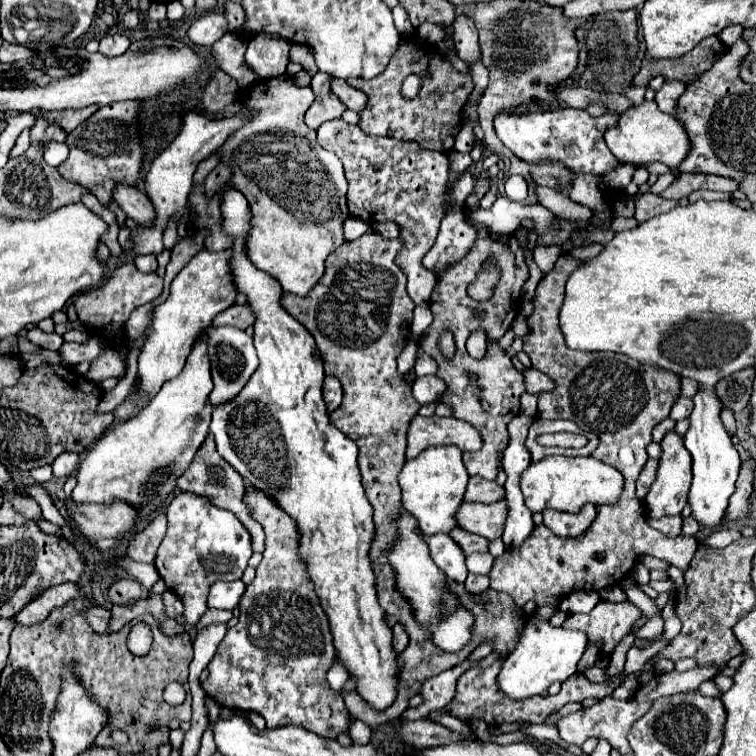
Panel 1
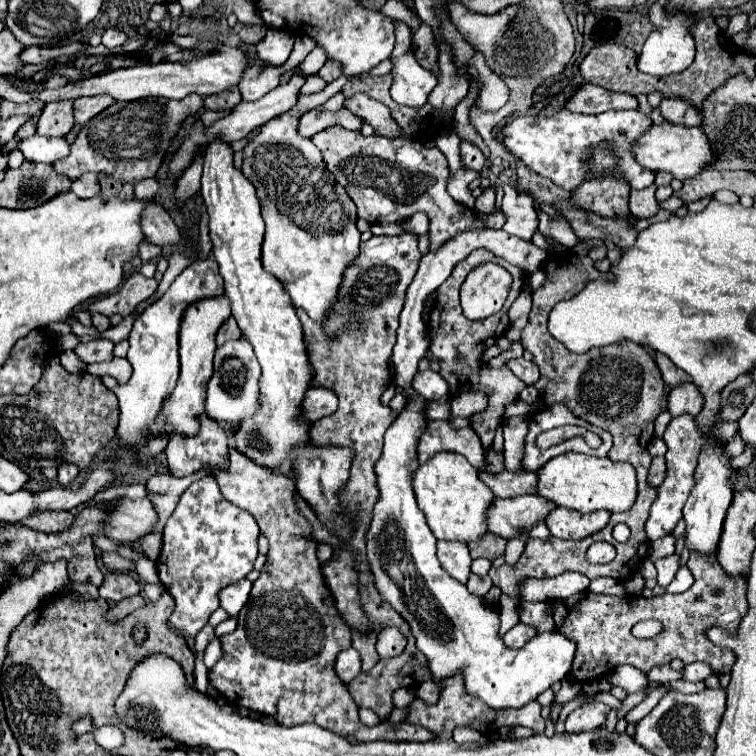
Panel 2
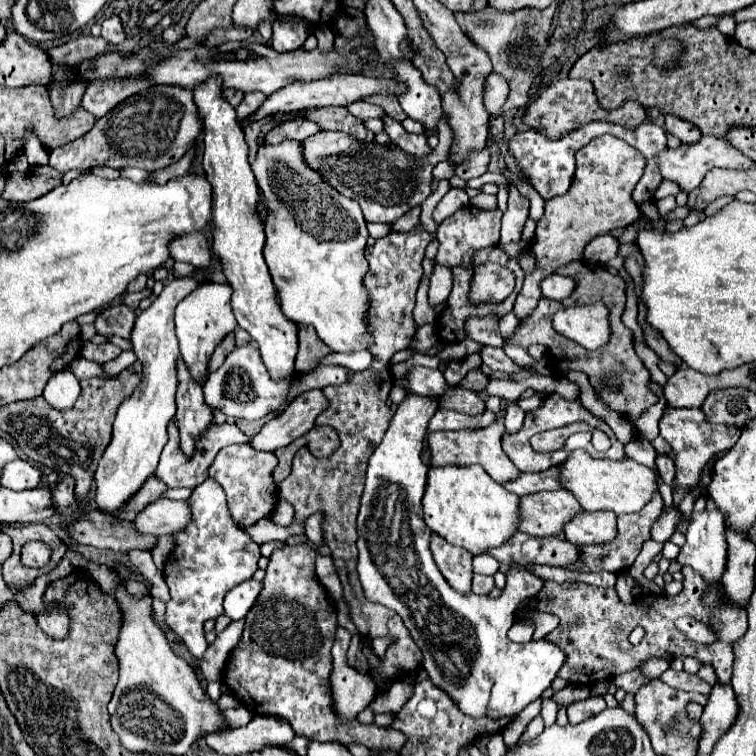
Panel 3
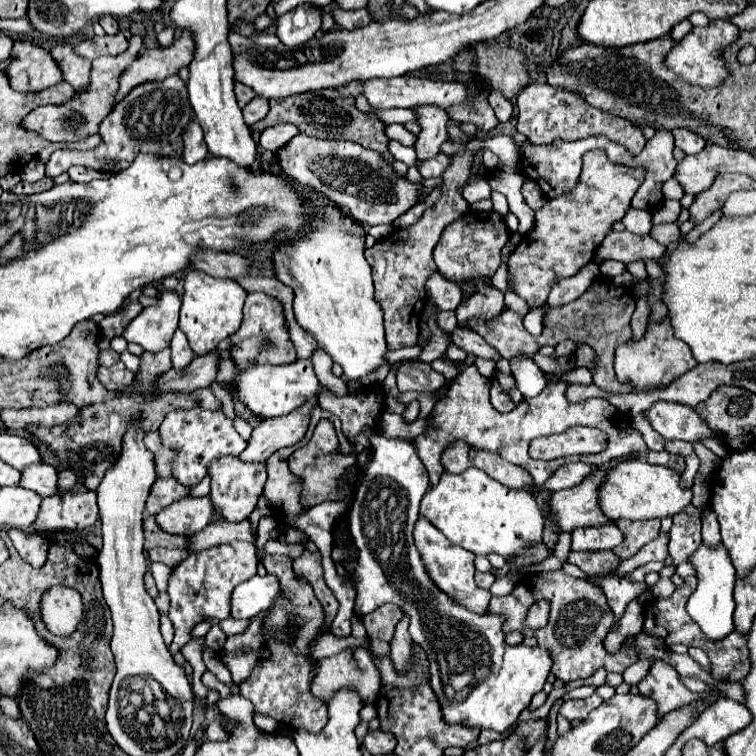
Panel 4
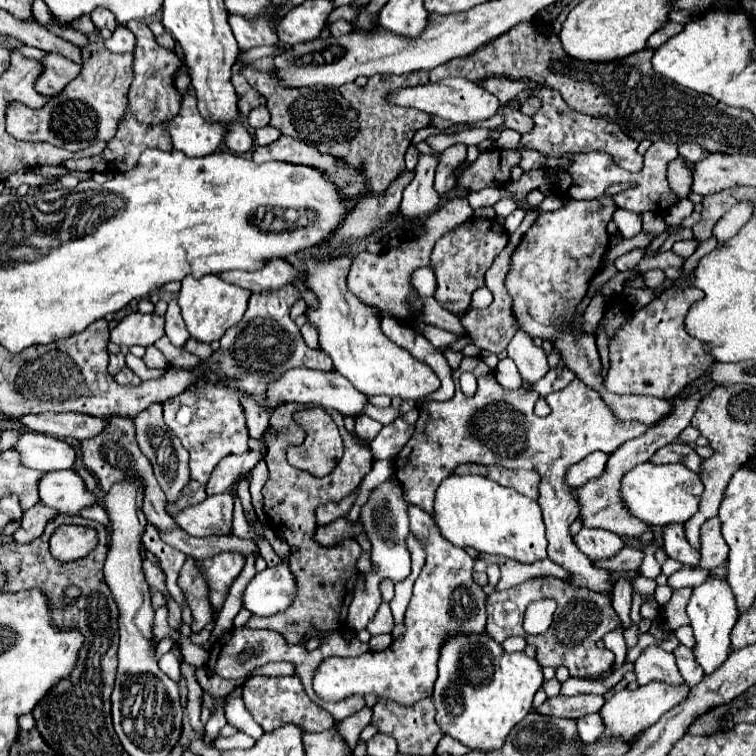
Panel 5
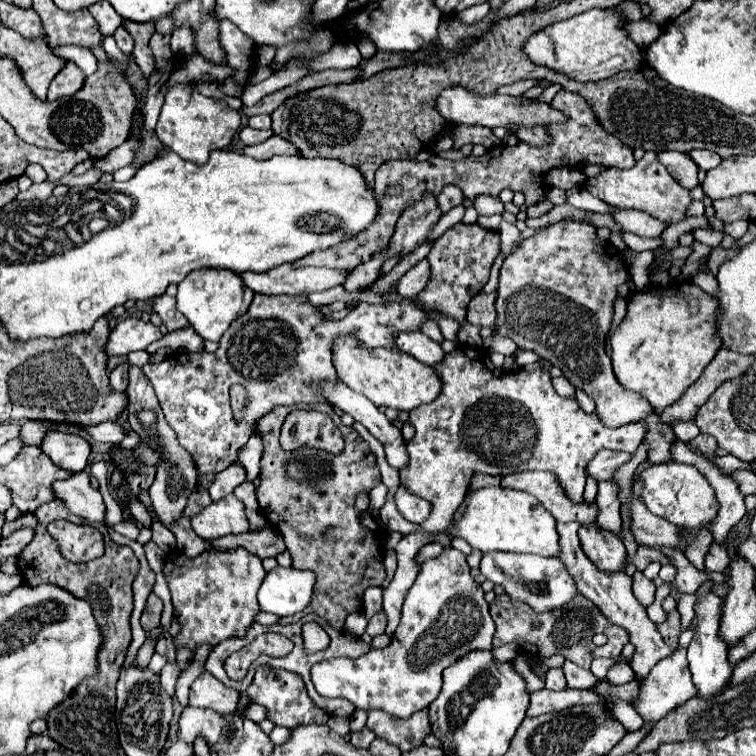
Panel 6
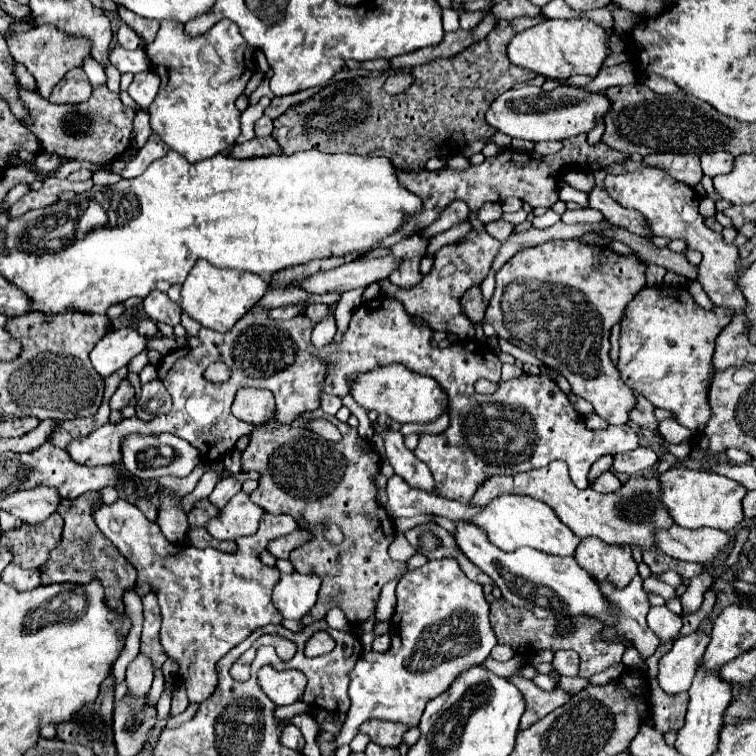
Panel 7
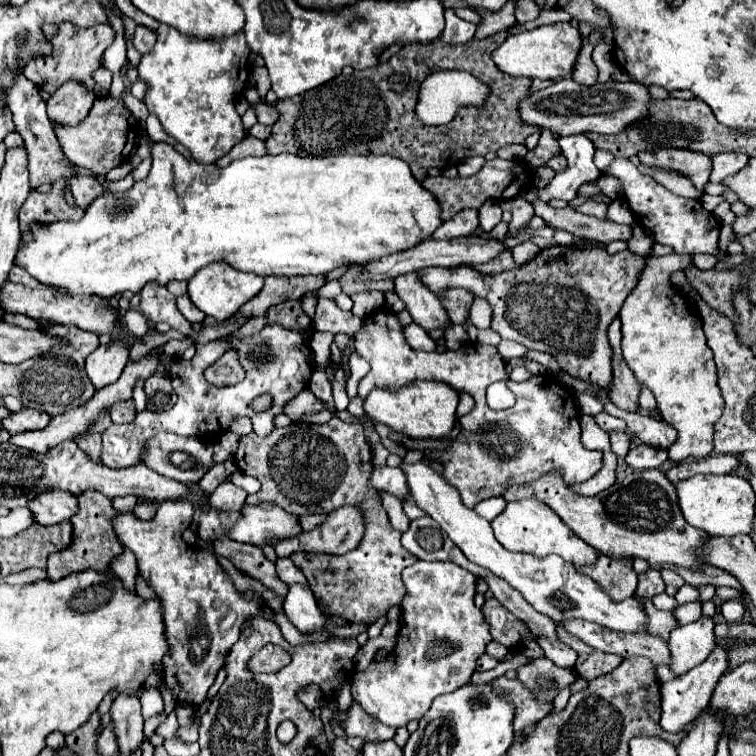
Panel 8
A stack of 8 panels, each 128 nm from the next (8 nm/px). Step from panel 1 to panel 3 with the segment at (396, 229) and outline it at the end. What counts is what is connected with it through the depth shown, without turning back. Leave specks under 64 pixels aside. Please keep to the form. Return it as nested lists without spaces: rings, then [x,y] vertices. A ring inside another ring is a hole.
[[[452,187],[440,200],[433,219],[436,223],[441,223],[444,219],[454,214],[458,209],[469,204],[469,196],[464,189]]]

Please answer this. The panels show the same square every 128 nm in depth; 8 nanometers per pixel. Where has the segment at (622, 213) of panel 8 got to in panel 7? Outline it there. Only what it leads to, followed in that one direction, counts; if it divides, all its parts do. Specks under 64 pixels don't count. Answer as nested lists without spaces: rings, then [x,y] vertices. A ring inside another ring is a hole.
[[[594,208],[566,210],[566,214],[562,216],[562,222],[566,222],[566,224],[572,224],[572,222],[588,222],[588,224],[594,224],[594,222],[602,222],[602,220],[604,220],[604,214],[600,210],[594,210]]]

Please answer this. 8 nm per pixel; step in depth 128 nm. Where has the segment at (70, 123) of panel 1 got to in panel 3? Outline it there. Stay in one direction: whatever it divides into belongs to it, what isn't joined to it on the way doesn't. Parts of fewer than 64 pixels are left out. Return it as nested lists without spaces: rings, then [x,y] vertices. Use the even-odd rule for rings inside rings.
[[[144,76],[124,78],[122,80],[92,80],[88,84],[86,94],[82,98],[82,106],[96,118],[108,114],[116,104],[124,102],[128,96],[136,92],[144,92],[152,86],[152,82]]]

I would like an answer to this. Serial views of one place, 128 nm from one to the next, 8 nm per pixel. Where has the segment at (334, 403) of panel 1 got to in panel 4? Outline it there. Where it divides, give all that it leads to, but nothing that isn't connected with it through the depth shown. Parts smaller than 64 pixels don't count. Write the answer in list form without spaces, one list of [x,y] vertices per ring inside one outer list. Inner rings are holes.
[[[318,349],[313,353],[311,360],[314,372],[317,378],[320,378],[320,382],[326,382],[328,388],[340,392],[340,388],[342,388],[344,384],[342,384],[340,378],[336,378],[336,376],[332,374],[333,361],[330,356],[324,352],[324,350]],[[308,400],[304,408],[298,408],[296,412],[290,412],[288,416],[268,418],[264,420],[250,436],[248,448],[236,456],[244,462],[266,462],[268,456],[272,456],[276,450],[284,446],[294,446],[308,428],[308,416],[316,400]]]

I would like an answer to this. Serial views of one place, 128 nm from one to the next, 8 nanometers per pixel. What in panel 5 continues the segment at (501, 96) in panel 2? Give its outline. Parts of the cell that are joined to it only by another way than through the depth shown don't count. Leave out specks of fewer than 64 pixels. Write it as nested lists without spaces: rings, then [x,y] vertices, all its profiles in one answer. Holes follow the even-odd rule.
[[[502,106],[502,112],[504,112],[504,116],[506,116],[506,120],[504,120],[504,126],[506,126],[506,128],[512,128],[512,130],[516,130],[516,132],[520,132],[520,134],[526,134],[526,132],[532,130],[532,126],[534,126],[534,120],[532,120],[532,118],[524,116],[522,112],[510,110],[510,108],[506,108],[506,106]]]

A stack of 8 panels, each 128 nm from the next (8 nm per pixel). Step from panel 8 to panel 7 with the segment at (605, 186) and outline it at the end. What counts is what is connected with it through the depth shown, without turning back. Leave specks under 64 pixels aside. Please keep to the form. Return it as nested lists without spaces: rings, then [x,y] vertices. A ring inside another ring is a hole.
[[[578,170],[578,172],[566,172],[564,180],[570,186],[574,186],[576,190],[582,190],[582,192],[592,192],[594,186],[596,186],[594,178],[592,178],[592,172],[582,172],[582,170]]]

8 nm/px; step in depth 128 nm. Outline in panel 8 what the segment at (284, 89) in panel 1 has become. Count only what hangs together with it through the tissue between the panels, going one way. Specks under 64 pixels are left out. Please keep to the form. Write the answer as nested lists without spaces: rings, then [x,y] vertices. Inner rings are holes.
[[[426,380],[408,384],[408,388],[400,390],[374,388],[364,400],[364,410],[370,418],[382,422],[392,432],[398,432],[402,438],[408,440],[426,440],[426,438],[440,440],[448,436],[456,424],[456,406],[458,406],[458,392],[454,388],[448,388],[448,384],[426,382]]]

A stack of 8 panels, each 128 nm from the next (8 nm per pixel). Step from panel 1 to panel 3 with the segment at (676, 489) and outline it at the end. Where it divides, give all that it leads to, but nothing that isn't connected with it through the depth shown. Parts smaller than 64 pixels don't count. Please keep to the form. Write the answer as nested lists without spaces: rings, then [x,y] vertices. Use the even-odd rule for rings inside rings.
[[[666,408],[660,418],[660,436],[672,446],[676,460],[676,486],[692,488],[700,480],[700,470],[718,452],[730,450],[740,438],[740,430],[726,424],[710,424],[700,408]],[[672,510],[668,514],[662,514],[660,520],[656,520],[656,526],[652,528],[652,540],[656,542],[668,542],[676,530],[676,522],[678,522],[678,512]]]

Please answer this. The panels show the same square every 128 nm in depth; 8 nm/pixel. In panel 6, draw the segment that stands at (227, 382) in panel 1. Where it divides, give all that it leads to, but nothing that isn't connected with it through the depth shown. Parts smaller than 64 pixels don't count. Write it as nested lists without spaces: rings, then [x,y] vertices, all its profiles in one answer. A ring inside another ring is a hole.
[[[336,382],[336,384],[324,384],[322,386],[324,396],[328,404],[338,406],[342,412],[350,414],[356,422],[364,424],[372,436],[376,436],[384,450],[386,450],[386,460],[392,468],[402,470],[408,466],[408,450],[406,442],[402,438],[400,428],[396,428],[384,412],[380,412],[366,396],[360,396],[358,392],[352,392],[346,384]]]

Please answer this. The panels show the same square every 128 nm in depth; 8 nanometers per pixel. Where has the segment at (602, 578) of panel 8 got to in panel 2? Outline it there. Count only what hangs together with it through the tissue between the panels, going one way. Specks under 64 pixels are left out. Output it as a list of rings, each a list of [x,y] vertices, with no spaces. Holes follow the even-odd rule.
[[[556,508],[548,514],[546,526],[556,538],[582,540],[600,532],[608,524],[608,520],[610,520],[610,512],[604,512],[604,510],[582,514],[570,508]]]

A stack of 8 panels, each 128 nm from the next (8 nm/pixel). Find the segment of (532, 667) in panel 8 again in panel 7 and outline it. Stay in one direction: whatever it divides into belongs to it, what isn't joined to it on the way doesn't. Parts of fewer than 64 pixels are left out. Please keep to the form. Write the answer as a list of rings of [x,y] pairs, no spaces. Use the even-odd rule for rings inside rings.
[[[536,674],[532,680],[538,688],[542,688],[544,692],[552,692],[558,686],[558,680],[554,674]]]

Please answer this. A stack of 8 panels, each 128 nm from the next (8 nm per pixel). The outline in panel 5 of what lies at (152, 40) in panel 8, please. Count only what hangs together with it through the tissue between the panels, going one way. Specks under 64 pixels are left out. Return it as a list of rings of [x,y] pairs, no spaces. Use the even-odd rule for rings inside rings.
[[[118,26],[114,30],[114,34],[104,40],[106,48],[112,50],[112,52],[118,52],[118,54],[126,54],[126,52],[132,52],[134,44],[136,44],[136,38],[132,36],[132,32],[126,28],[126,26]]]

